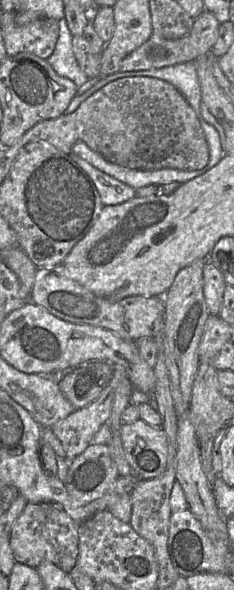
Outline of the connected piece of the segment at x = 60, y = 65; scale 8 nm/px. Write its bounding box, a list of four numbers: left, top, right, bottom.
[47,18,88,88]

